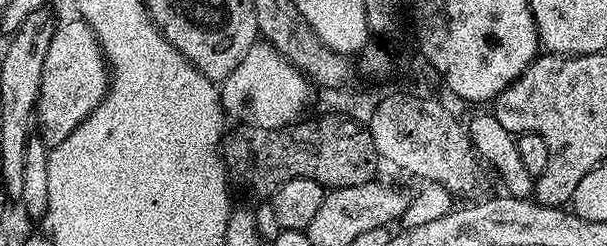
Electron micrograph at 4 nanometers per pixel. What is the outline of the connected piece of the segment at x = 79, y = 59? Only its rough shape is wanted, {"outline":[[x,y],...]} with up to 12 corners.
{"outline":[[82,18],[54,25],[37,124],[58,146],[103,100],[109,65]]}

